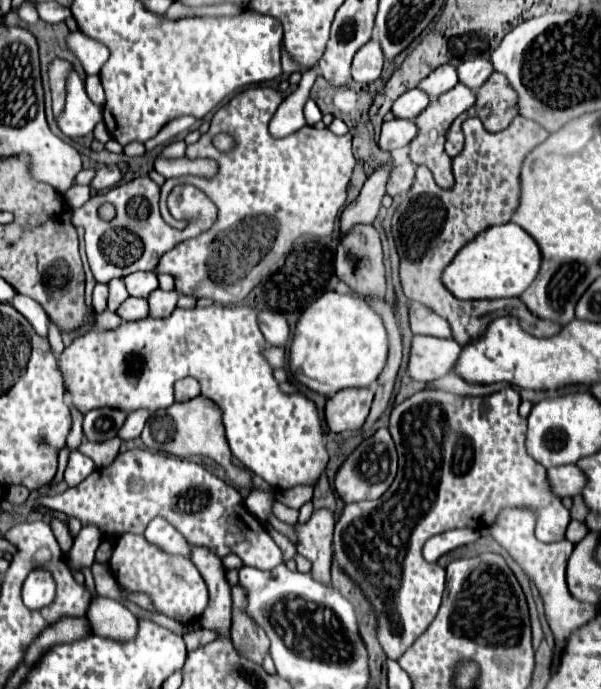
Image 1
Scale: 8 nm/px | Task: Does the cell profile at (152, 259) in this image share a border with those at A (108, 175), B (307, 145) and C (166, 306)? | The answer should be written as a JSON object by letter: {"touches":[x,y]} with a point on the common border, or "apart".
{"A":{"touches":[108,188]},"B":{"touches":[165,253]},"C":"apart"}

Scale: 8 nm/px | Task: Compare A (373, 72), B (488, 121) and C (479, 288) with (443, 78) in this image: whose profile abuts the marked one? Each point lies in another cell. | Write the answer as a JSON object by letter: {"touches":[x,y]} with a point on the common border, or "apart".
{"A":"apart","B":"apart","C":"apart"}

